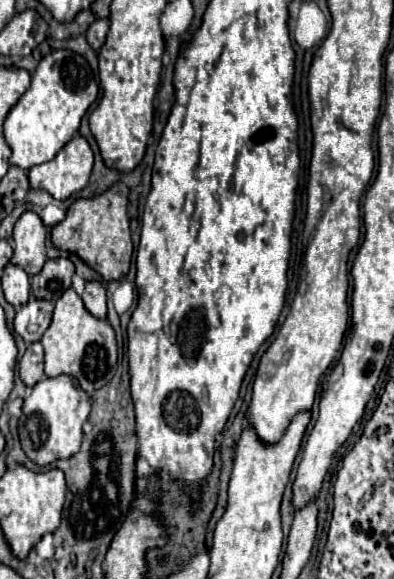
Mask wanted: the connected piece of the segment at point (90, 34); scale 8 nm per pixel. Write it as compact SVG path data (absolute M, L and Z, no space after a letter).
M97 19L89 29L87 29L87 43L99 51L99 47L105 43L105 35L109 31L109 21L107 19Z

